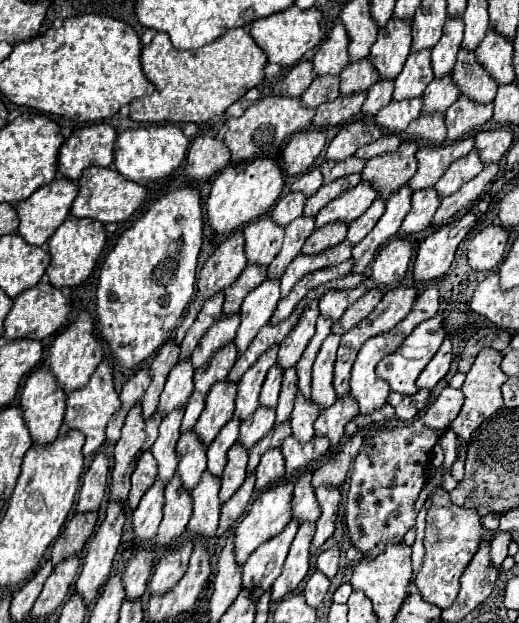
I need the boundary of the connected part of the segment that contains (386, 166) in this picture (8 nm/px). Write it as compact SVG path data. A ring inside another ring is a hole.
M403 141L397 151L369 159L365 169L361 171L361 179L369 181L371 187L375 187L377 195L385 201L387 197L393 195L393 191L409 183L409 179L415 175L417 171L415 151L417 151L415 143Z

